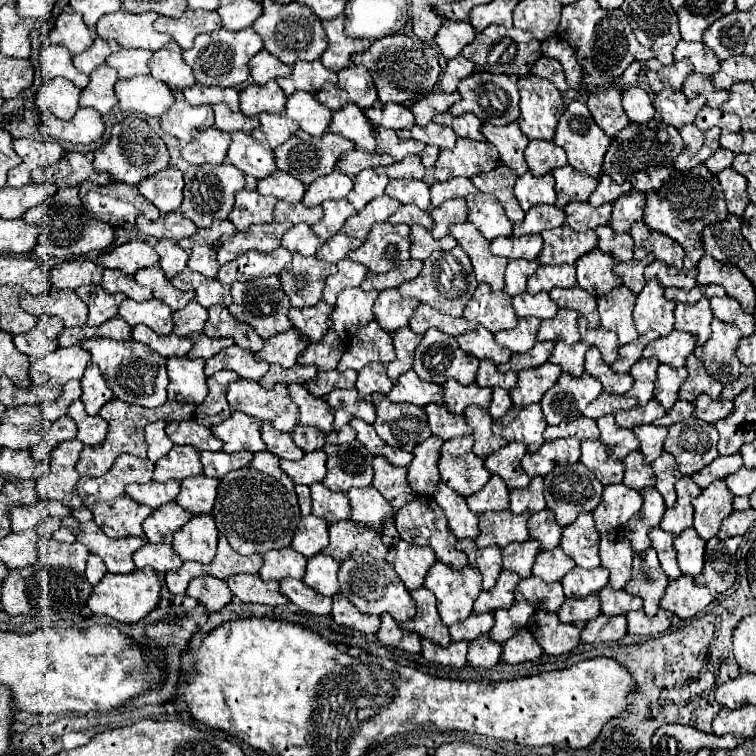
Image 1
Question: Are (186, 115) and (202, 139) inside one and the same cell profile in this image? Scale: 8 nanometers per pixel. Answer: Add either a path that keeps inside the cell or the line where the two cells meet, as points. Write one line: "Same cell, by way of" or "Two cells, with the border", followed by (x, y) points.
Two cells, with the border (182, 144), (187, 143), (189, 140), (192, 140), (192, 133), (196, 131), (196, 129), (207, 129), (214, 125)

